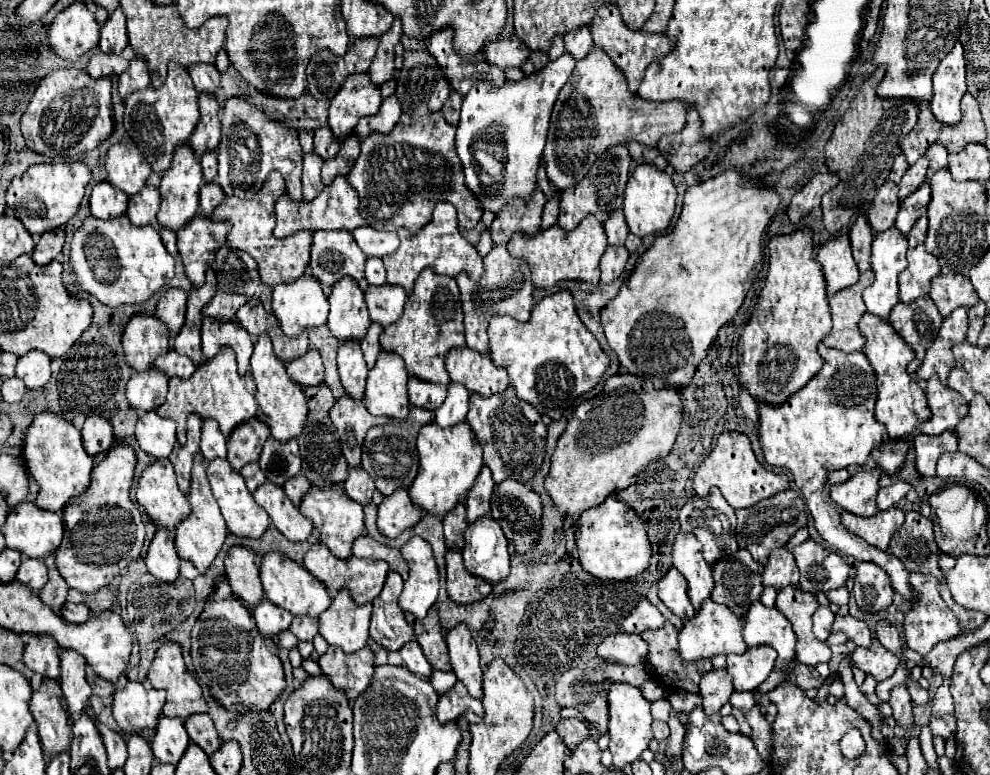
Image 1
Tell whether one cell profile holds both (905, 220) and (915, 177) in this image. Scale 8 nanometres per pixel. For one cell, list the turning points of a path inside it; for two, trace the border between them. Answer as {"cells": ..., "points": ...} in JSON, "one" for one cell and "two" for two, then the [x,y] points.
{"cells":"two","points":[[901,200],[909,198],[909,195],[912,195],[913,193],[915,193],[915,191],[918,191],[921,188],[921,185],[924,185],[927,181]]}

